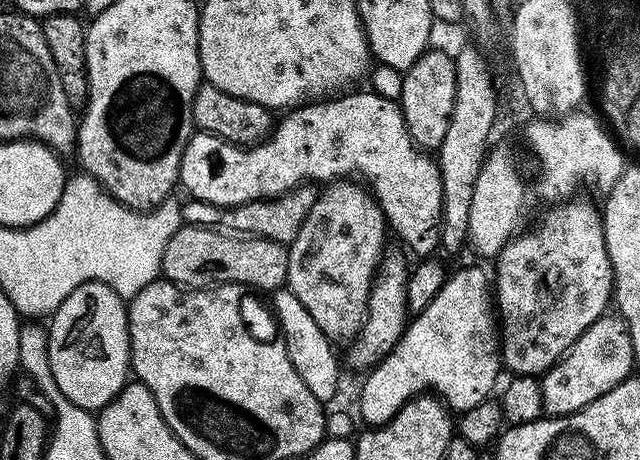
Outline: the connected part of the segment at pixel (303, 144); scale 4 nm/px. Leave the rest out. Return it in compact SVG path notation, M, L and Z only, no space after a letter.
M345 92L340 96L330 97L328 100L315 100L310 104L302 104L296 108L290 109L284 115L285 119L278 121L274 125L270 135L263 142L257 143L256 146L238 146L235 143L229 142L227 139L221 138L217 134L209 134L197 132L189 139L187 148L183 148L183 160L181 161L181 177L180 185L185 185L186 195L189 198L198 198L207 204L215 204L216 206L238 206L239 204L247 204L254 202L260 198L278 198L280 194L287 194L290 190L297 189L298 186L308 183L312 180L317 184L328 184L336 182L338 179L345 180L350 176L356 176L363 180L364 185L368 187L374 198L377 200L377 205L381 211L385 213L385 221L388 229L397 233L397 238L406 246L404 249L410 255L421 254L417 256L429 256L436 251L439 246L439 222L441 216L441 205L443 204L443 180L441 179L441 168L436 161L426 151L413 145L411 136L405 127L405 117L401 111L400 101L389 98L384 98L381 94L353 94L354 92Z

